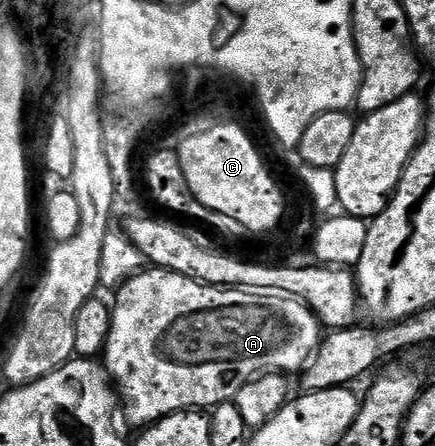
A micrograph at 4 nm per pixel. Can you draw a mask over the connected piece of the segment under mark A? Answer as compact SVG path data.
M151 266L120 284L114 296L111 329L101 360L117 385L131 426L150 426L174 412L210 410L217 404L234 401L237 390L260 374L302 373L319 348L321 323L318 316L304 300L276 288L266 294L245 288L217 288Z

